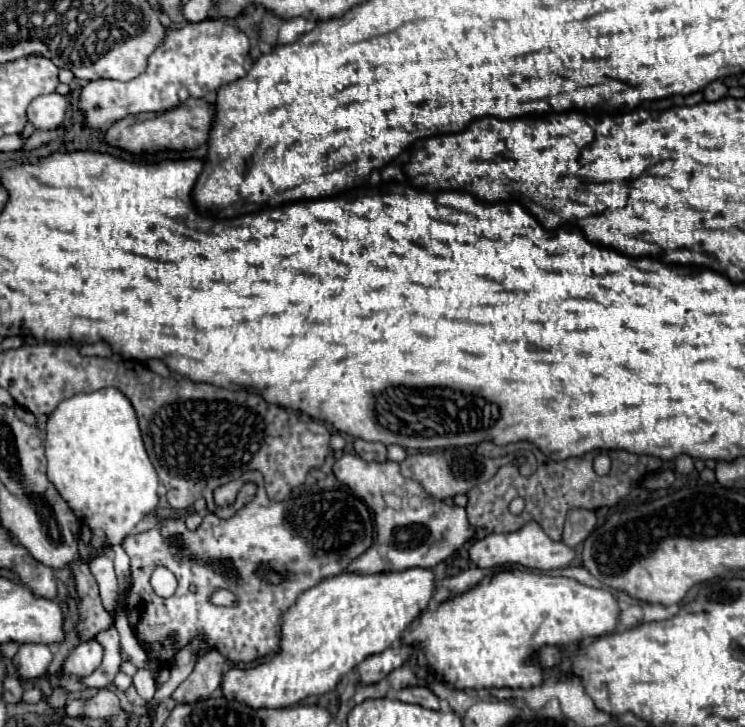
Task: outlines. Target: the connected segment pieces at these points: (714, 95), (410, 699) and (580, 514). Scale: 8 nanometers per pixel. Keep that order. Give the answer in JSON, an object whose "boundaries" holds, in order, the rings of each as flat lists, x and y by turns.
{"boundaries":[[[716,80,703,89,704,100,717,101,727,95,728,89,721,80]],[[417,685,417,687,403,687,401,691,397,691,397,699,405,701,405,703,415,703,415,705,423,705,427,709,439,709,439,699,431,693,429,687,425,685]],[[587,509,569,511,567,519,565,519,561,543,565,543,567,547,579,545,593,531,593,527,595,527,595,513,593,511,587,511]]]}

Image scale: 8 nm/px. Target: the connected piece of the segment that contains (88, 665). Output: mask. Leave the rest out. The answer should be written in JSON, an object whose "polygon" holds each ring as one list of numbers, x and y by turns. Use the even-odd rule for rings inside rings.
{"polygon":[[91,639,77,645,61,665,61,673,93,673,103,661,103,647]]}

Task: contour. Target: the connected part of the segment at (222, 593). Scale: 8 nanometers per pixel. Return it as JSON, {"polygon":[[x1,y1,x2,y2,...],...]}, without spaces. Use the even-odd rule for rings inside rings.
{"polygon":[[219,589,219,591,213,591,213,595,211,595,211,603,229,607,229,605,235,605,235,603,237,603,237,597,235,597,235,593,229,591,229,589]]}

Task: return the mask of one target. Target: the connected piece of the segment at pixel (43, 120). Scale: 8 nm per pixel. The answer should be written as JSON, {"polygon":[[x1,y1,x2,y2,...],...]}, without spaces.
{"polygon":[[59,93,41,95,29,105,27,117,37,129,55,129,63,123,67,105,69,103,65,95,59,95]]}

